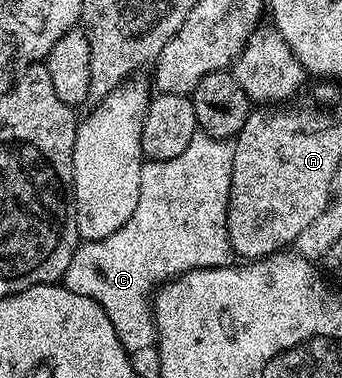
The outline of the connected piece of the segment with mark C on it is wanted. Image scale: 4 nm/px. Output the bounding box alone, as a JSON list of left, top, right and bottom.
[64,130,234,354]

